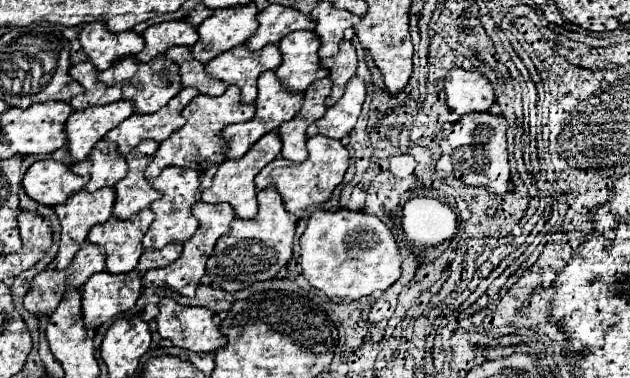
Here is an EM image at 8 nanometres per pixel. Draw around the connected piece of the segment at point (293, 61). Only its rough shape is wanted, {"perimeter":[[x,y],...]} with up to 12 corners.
{"perimeter":[[314,31],[280,41],[278,79],[292,91],[328,75]]}

